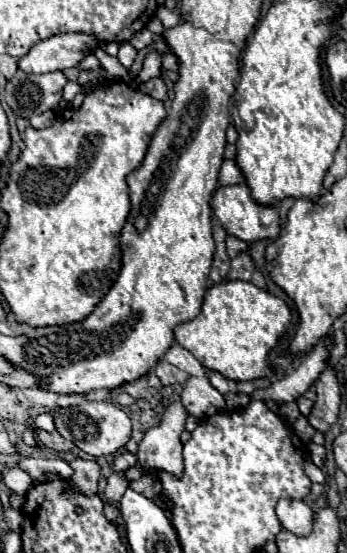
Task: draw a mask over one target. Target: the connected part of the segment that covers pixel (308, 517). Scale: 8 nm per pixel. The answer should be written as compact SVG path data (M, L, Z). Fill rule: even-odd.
M281 498L277 504L277 518L285 530L297 536L307 536L313 524L313 510L303 500Z

